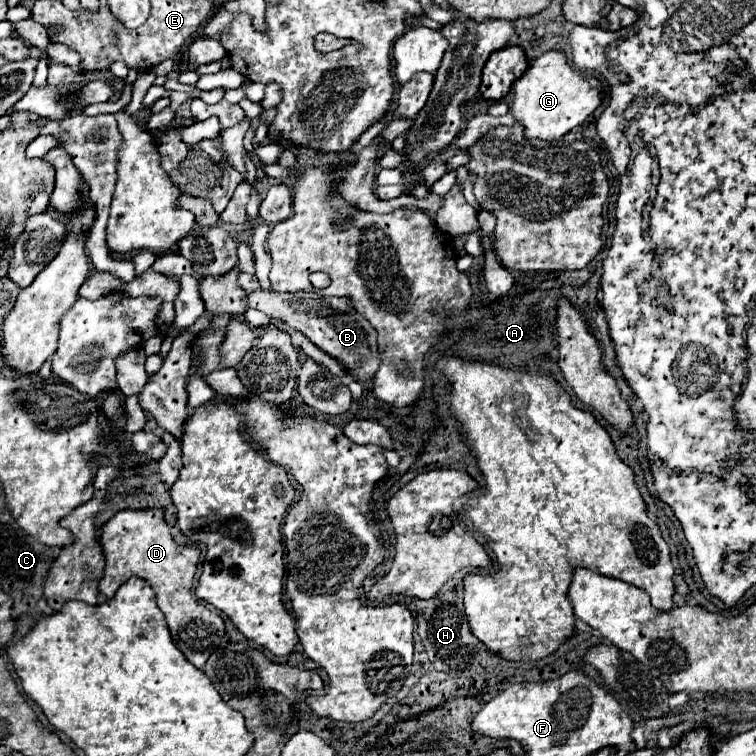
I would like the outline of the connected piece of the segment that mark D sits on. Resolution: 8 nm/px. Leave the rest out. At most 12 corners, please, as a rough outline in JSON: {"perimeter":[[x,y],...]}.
{"perimeter":[[123,510],[101,530],[103,596],[131,576],[157,594],[173,642],[203,668],[225,624],[193,598],[199,548],[163,510]]}

